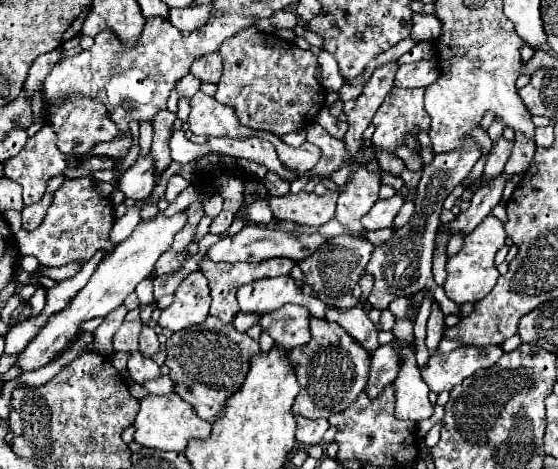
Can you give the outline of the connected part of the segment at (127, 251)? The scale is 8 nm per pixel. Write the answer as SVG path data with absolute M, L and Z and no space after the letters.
M179 211L179 213L171 215L171 217L157 215L153 219L141 221L133 229L133 233L123 243L119 243L111 255L107 255L99 263L99 267L91 275L89 283L71 299L71 303L65 309L61 309L57 315L53 315L49 319L49 323L39 331L39 335L23 349L23 353L17 359L17 365L23 371L33 371L33 369L39 369L39 367L47 365L53 359L53 355L59 353L79 333L79 325L83 321L89 321L89 319L95 319L95 317L105 317L115 307L123 305L125 297L145 277L149 277L153 273L153 267L155 267L157 259L167 251L167 247L171 247L175 233L179 233L183 229L185 221L187 221L187 213L185 211Z

